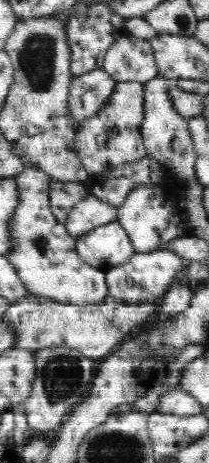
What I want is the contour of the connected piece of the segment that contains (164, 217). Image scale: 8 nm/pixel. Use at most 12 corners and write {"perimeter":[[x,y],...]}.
{"perimeter":[[140,185],[117,222],[137,253],[190,232],[182,197]]}

